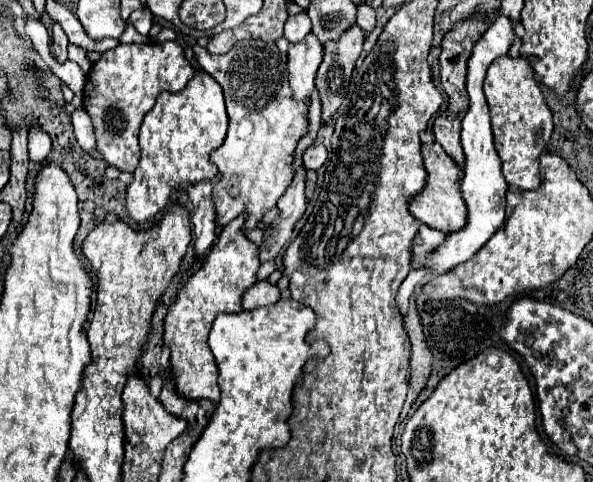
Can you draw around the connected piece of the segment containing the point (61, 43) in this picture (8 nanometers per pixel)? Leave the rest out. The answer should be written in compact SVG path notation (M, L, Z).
M54 22L54 28L52 28L52 50L54 50L54 56L58 62L66 62L66 48L68 48L68 36L66 32L62 30L62 26L58 22Z

